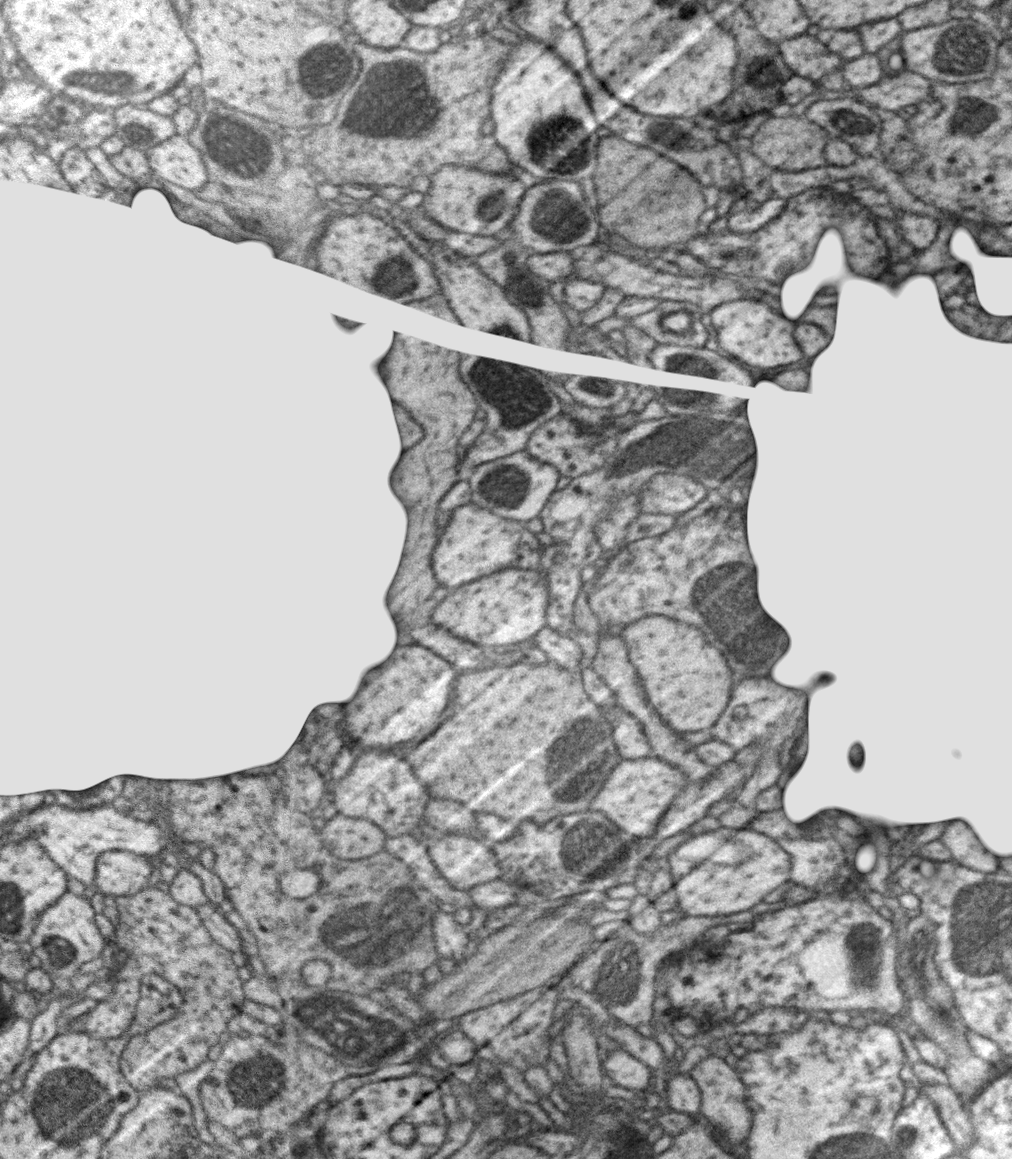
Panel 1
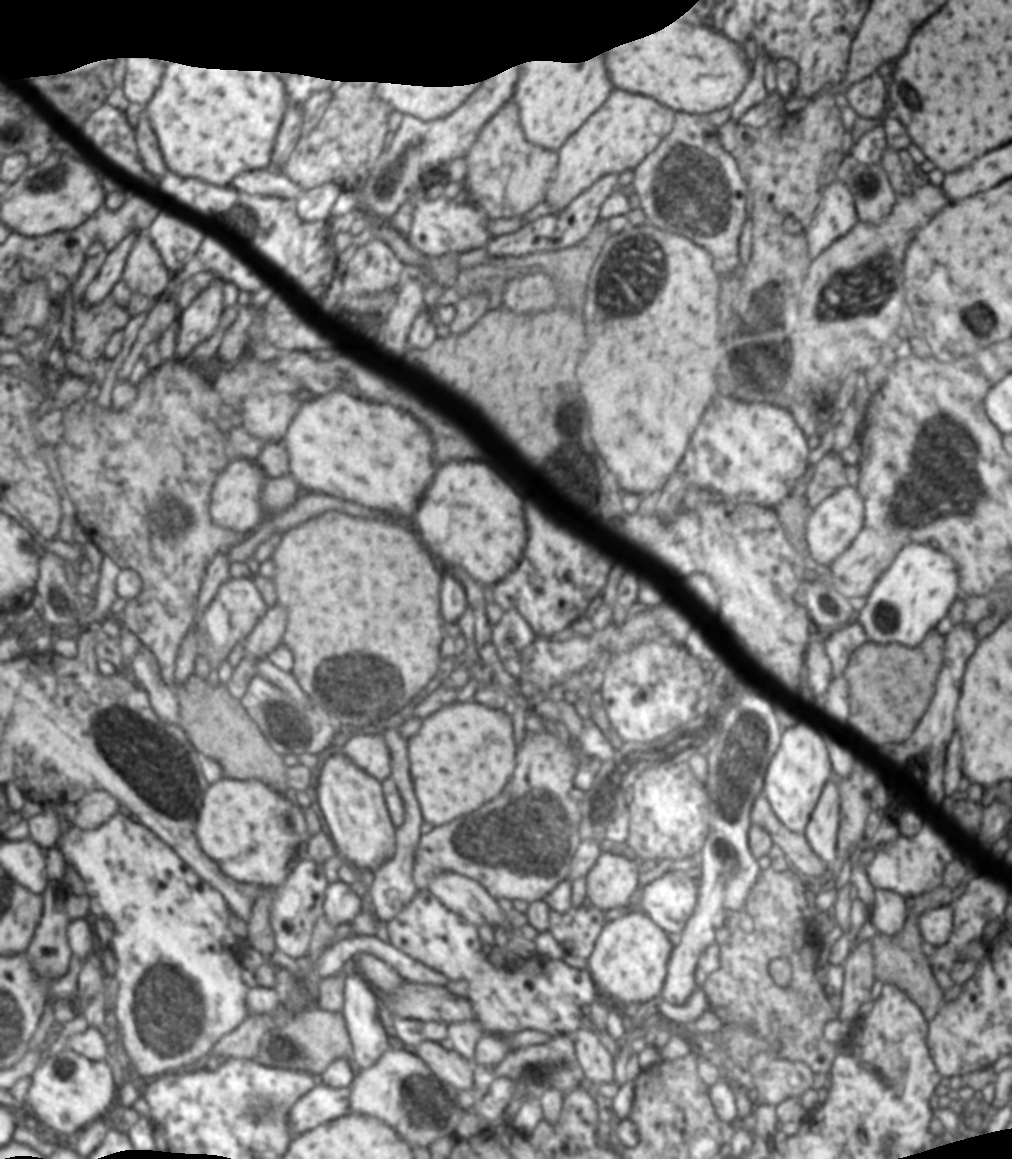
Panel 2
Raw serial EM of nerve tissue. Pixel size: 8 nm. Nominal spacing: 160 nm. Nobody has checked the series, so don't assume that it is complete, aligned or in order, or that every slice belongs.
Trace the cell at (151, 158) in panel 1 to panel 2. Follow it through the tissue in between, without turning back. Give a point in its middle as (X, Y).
(834, 215)

